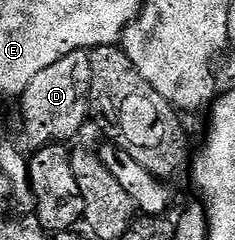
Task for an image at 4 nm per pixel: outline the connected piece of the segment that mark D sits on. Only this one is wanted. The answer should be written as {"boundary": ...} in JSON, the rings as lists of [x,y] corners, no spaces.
{"boundary":[[[85,51],[73,52],[60,62],[52,62],[48,70],[40,70],[32,82],[23,90],[22,136],[31,144],[31,149],[43,148],[55,142],[70,142],[70,139],[85,126],[90,116],[90,83],[92,62]]]}

